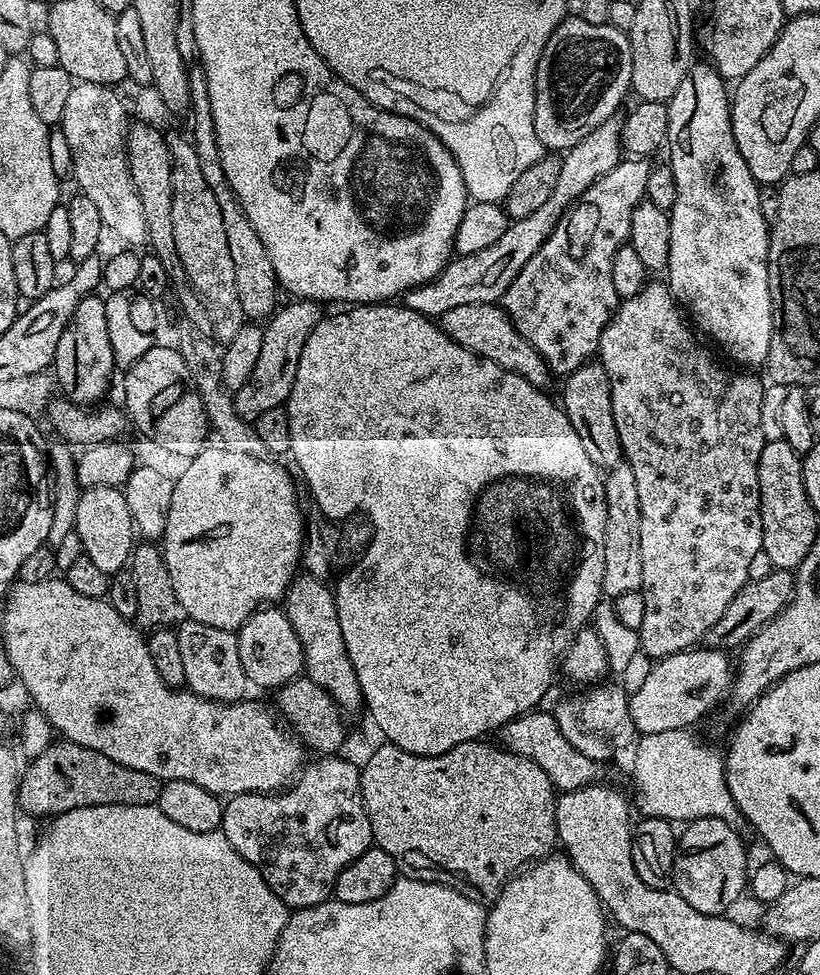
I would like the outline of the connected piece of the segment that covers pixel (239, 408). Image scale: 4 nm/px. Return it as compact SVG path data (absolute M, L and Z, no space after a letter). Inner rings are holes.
M293 299L292 304L281 307L272 313L263 325L264 337L262 350L258 354L258 363L254 365L254 374L250 374L250 382L234 393L234 407L243 420L255 422L266 410L284 408L290 398L290 390L294 390L294 374L298 374L298 358L302 358L302 346L306 346L306 338L318 326L322 318L321 305L315 300Z

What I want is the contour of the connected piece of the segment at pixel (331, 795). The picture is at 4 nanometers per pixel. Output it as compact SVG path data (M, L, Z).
M324 754L309 763L291 786L278 792L247 792L224 804L219 831L266 878L270 890L289 908L313 908L323 904L336 891L336 879L354 858L373 847L372 827L362 798L360 768L343 760L340 754Z

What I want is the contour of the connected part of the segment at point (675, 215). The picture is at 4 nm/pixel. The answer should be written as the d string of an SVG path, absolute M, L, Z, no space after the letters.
M693 63L686 78L682 78L682 86L678 86L672 99L667 101L670 126L666 160L674 170L678 198L674 198L674 206L668 213L670 258L666 283L676 303L686 309L689 317L696 316L695 327L710 339L717 340L728 351L729 358L740 363L737 365L763 365L772 337L772 299L768 281L770 221L762 218L761 185L750 174L750 166L746 166L746 158L742 158L738 142L734 142L729 85L711 63L703 63Z

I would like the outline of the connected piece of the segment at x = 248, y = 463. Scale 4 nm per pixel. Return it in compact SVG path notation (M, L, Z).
M227 446L215 447L205 447L183 465L180 477L175 477L162 551L181 613L194 622L236 632L260 608L285 599L302 564L306 523L300 513L293 473L280 465L283 463L264 456L234 454Z

